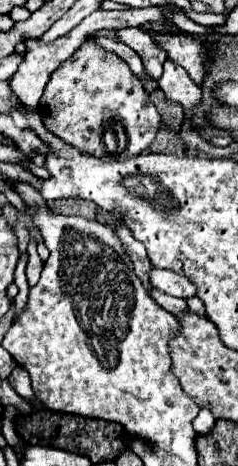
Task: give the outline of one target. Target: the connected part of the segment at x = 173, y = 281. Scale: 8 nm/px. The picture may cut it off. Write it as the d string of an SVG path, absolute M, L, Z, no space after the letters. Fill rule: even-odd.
M152 267L150 283L156 289L160 289L162 293L172 295L172 297L180 297L180 299L196 297L196 289L186 277L182 277L178 273L172 273L172 271L166 271L166 269L154 269Z

